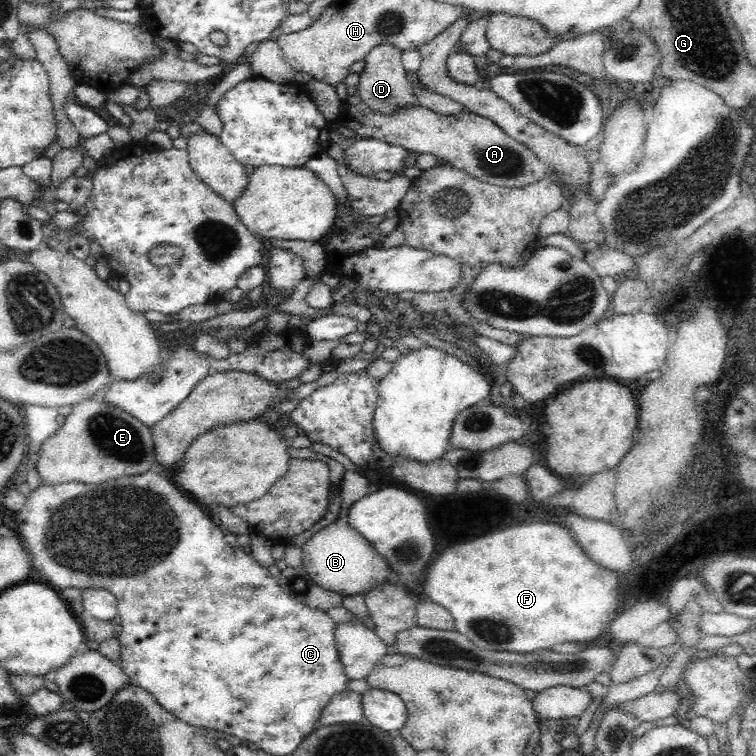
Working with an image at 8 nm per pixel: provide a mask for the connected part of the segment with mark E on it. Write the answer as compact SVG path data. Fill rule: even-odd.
M101 391L73 406L60 430L40 446L33 465L44 485L98 485L148 472L156 462L154 444L151 430L128 413L106 405Z

